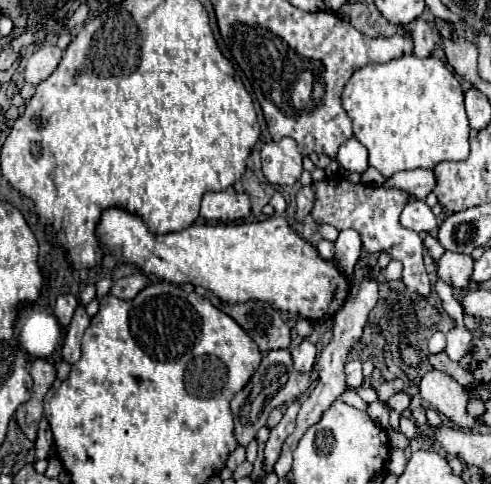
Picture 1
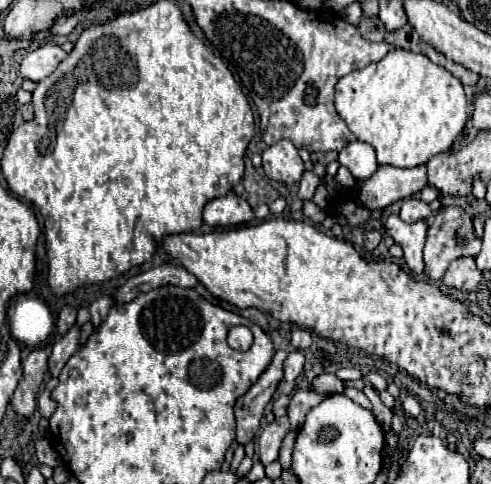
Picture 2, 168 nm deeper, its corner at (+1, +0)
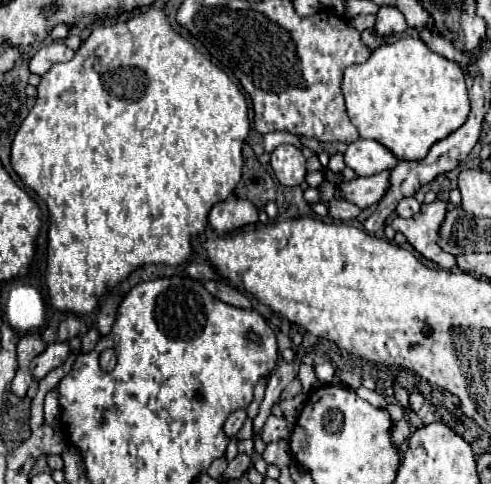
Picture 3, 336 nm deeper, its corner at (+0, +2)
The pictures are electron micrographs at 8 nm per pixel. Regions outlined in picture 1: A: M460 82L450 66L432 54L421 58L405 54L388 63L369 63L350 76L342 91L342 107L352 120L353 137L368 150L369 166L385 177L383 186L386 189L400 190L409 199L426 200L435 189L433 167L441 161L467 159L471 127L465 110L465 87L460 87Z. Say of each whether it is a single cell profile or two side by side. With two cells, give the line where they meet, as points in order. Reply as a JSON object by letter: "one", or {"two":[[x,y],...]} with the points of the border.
{"A":{"two":[[431,170],[421,167],[399,170],[385,178]]}}

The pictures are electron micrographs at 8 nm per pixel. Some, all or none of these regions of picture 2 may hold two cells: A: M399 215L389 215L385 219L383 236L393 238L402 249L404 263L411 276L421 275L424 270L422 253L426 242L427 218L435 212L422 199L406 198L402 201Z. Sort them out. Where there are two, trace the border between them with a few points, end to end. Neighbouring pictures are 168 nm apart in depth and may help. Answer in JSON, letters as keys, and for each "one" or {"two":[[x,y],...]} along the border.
{"A":{"two":[[397,215],[406,222],[425,220]]}}

